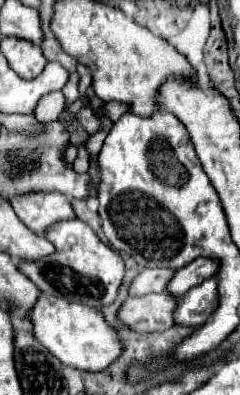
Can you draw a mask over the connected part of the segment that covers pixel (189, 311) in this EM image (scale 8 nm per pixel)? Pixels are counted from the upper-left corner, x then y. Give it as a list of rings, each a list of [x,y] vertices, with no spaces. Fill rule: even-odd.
[[[211,276],[183,294],[175,310],[175,322],[183,326],[203,326],[211,318],[215,306],[219,306],[217,276]]]

